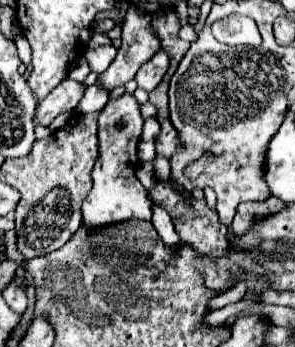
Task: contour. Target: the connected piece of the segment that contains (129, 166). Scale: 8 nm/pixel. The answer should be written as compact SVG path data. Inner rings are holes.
M124 93L116 97L100 111L98 117L98 159L92 169L92 189L82 203L82 225L88 231L98 231L102 227L122 223L128 219L152 219L152 201L148 199L146 189L136 179L138 157L136 147L142 135L144 119L140 115L140 103L134 95Z

